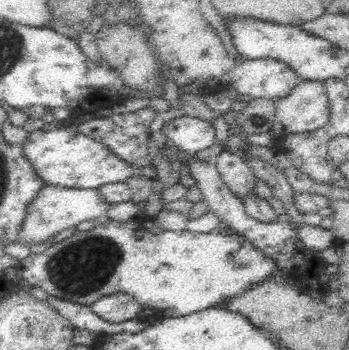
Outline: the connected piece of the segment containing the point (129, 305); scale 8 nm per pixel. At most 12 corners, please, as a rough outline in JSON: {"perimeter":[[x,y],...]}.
{"perimeter":[[126,292],[101,297],[91,307],[112,323],[137,320],[143,311]]}

